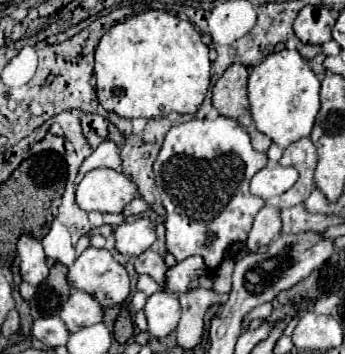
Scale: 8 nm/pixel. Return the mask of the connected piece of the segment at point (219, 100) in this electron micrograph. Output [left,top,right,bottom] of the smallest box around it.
[212,64,270,152]

